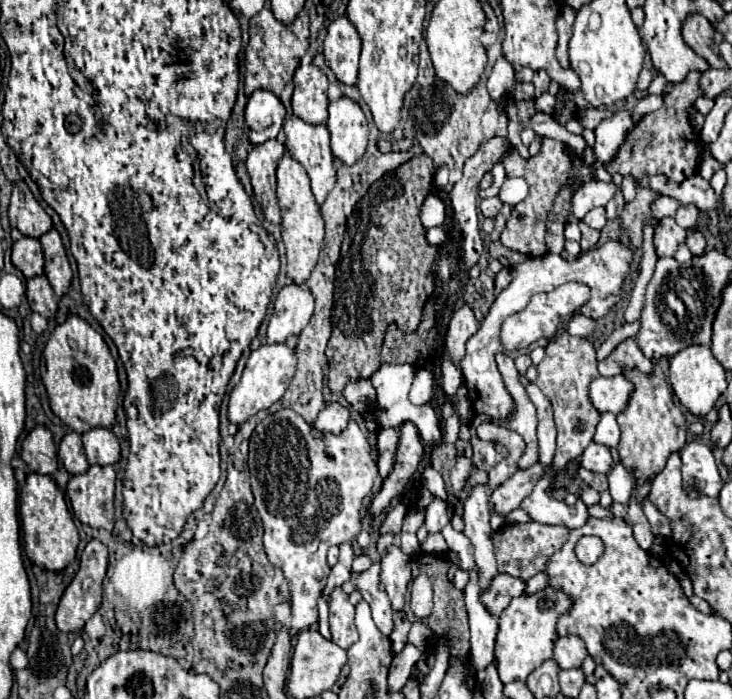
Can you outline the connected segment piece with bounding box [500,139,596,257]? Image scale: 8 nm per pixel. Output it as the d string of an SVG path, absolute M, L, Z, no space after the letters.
M544 139L542 147L538 151L538 155L524 159L518 151L508 151L502 159L506 177L524 177L528 181L528 197L524 201L520 201L518 205L514 205L510 219L506 221L506 229L500 235L500 241L504 247L520 251L528 257L542 257L546 255L546 221L548 221L548 213L552 211L554 199L560 191L560 185L571 177L573 182L579 181L580 186L583 185L594 173L590 169L590 165L584 165L582 169L574 169L574 159L584 159L584 161L594 161L594 151L590 147L586 147L582 153L572 151L566 143L556 141L556 139Z

